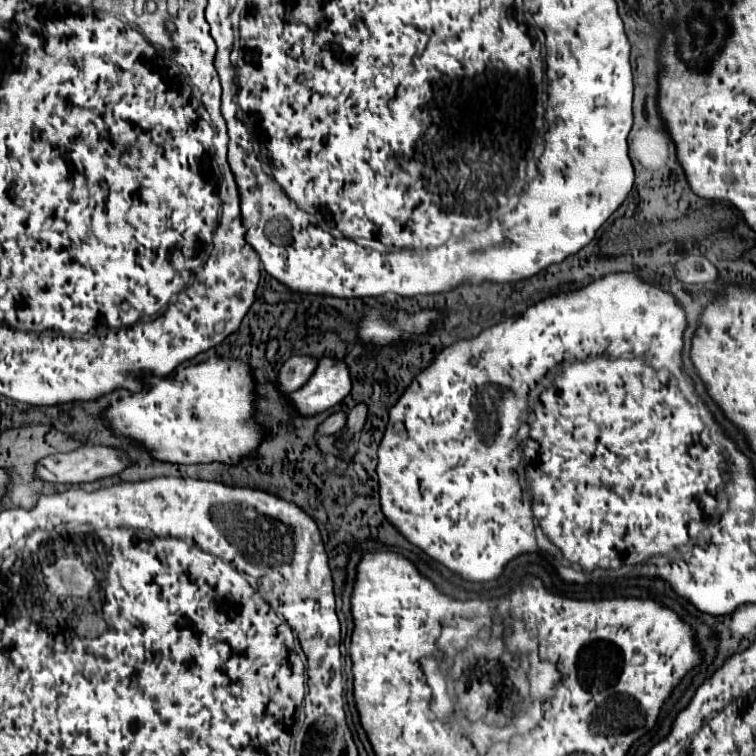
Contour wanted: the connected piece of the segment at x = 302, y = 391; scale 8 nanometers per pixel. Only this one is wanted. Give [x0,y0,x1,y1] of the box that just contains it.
[290,357,352,415]

